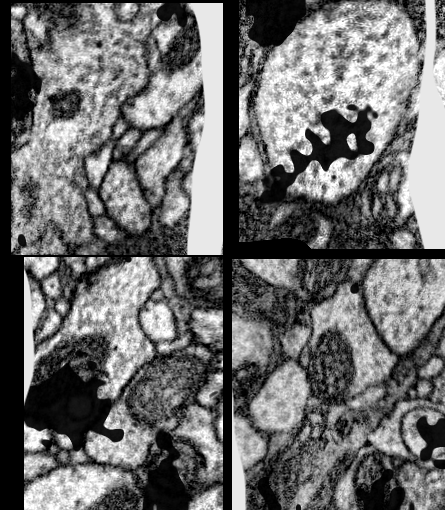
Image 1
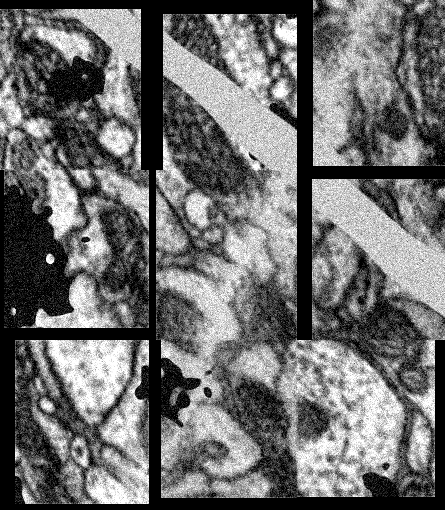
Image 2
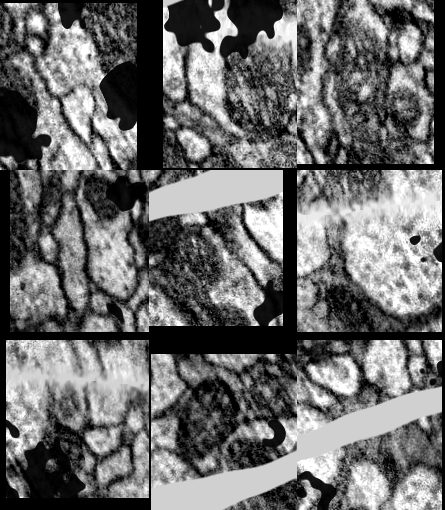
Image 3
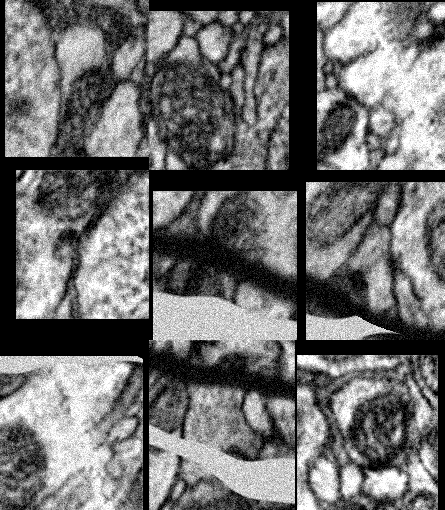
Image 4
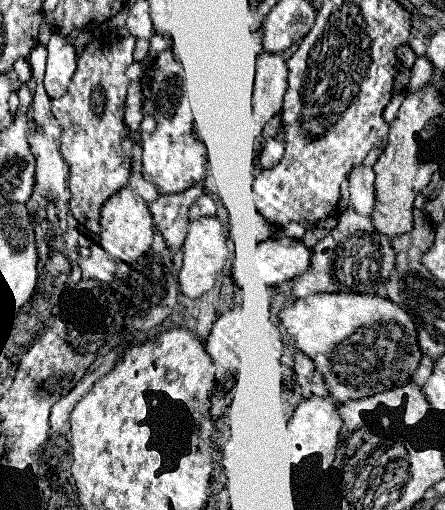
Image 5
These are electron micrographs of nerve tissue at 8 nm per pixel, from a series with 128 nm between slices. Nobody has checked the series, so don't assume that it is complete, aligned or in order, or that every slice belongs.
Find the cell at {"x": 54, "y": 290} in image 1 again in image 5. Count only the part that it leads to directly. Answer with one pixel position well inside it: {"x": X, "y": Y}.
{"x": 272, "y": 152}

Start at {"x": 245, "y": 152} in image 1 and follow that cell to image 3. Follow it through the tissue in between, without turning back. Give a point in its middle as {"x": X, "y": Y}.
{"x": 69, "y": 407}

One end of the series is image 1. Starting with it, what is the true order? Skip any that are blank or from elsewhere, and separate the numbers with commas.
1, 4, 2, 3, 5

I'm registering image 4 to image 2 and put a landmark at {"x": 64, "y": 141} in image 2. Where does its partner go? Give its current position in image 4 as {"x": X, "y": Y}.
{"x": 380, "y": 501}

